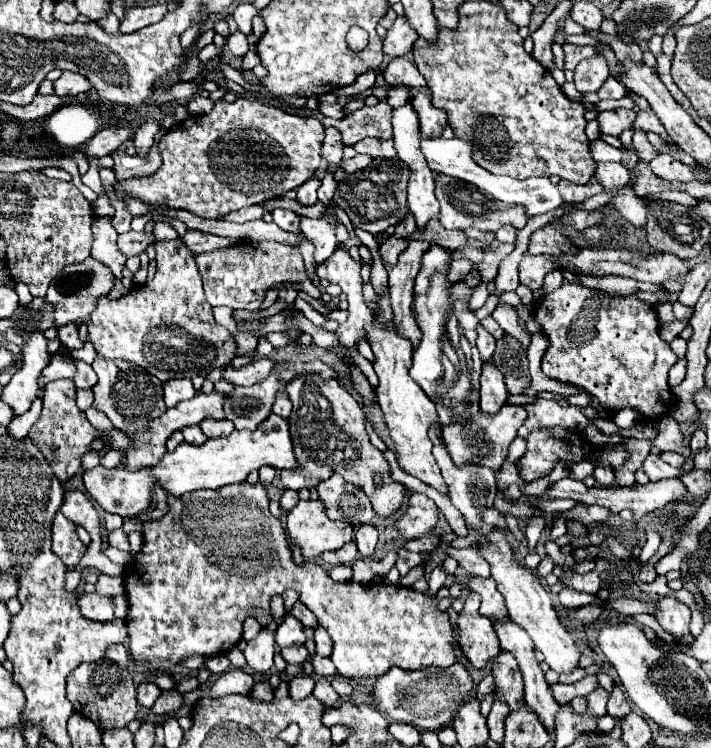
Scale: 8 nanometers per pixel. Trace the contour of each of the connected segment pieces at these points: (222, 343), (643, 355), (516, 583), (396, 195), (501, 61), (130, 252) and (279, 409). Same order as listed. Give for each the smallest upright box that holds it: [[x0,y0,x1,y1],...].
[[87,239,237,381],[535,281,677,421],[475,527,579,673],[333,159,409,235],[413,1,595,185],[119,231,157,257],[273,395,291,419]]

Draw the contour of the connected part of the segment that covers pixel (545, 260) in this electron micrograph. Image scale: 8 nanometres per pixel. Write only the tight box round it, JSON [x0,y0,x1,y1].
[519,255,555,291]

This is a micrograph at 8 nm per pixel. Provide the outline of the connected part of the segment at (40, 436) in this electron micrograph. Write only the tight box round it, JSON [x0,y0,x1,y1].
[27,379,101,481]

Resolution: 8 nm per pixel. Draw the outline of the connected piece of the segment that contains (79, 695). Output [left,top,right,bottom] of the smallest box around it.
[67,659,137,729]

